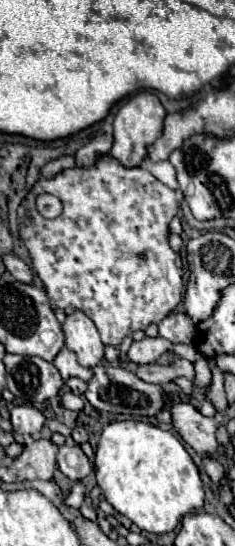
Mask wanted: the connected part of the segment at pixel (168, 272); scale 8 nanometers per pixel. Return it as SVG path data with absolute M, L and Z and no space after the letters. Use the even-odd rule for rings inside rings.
M112 156L98 158L92 168L62 170L50 180L38 178L22 200L22 206L28 210L30 224L24 224L24 228L20 226L20 238L30 252L32 268L44 282L50 308L60 308L66 314L82 310L96 324L106 346L120 346L122 338L136 330L146 330L150 324L158 324L180 304L184 290L182 260L168 244L168 224L178 212L176 194L144 168L124 168ZM42 192L54 194L62 200L64 210L58 218L46 220L38 214L34 200Z

